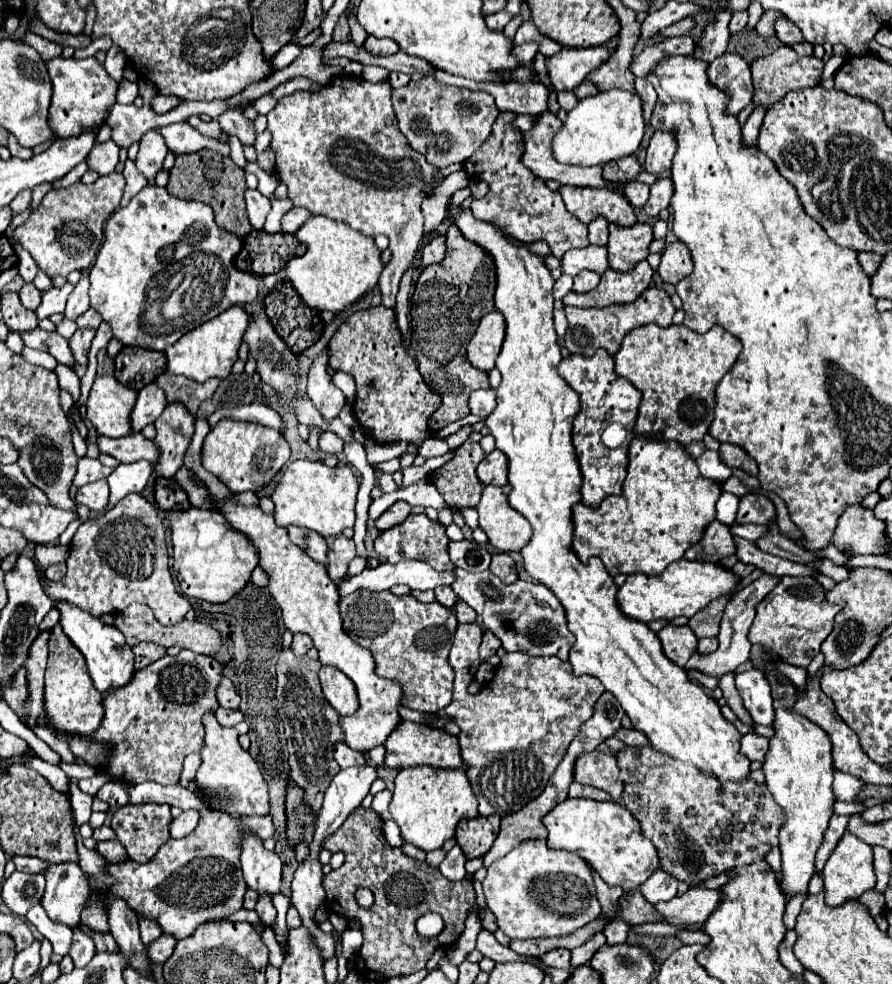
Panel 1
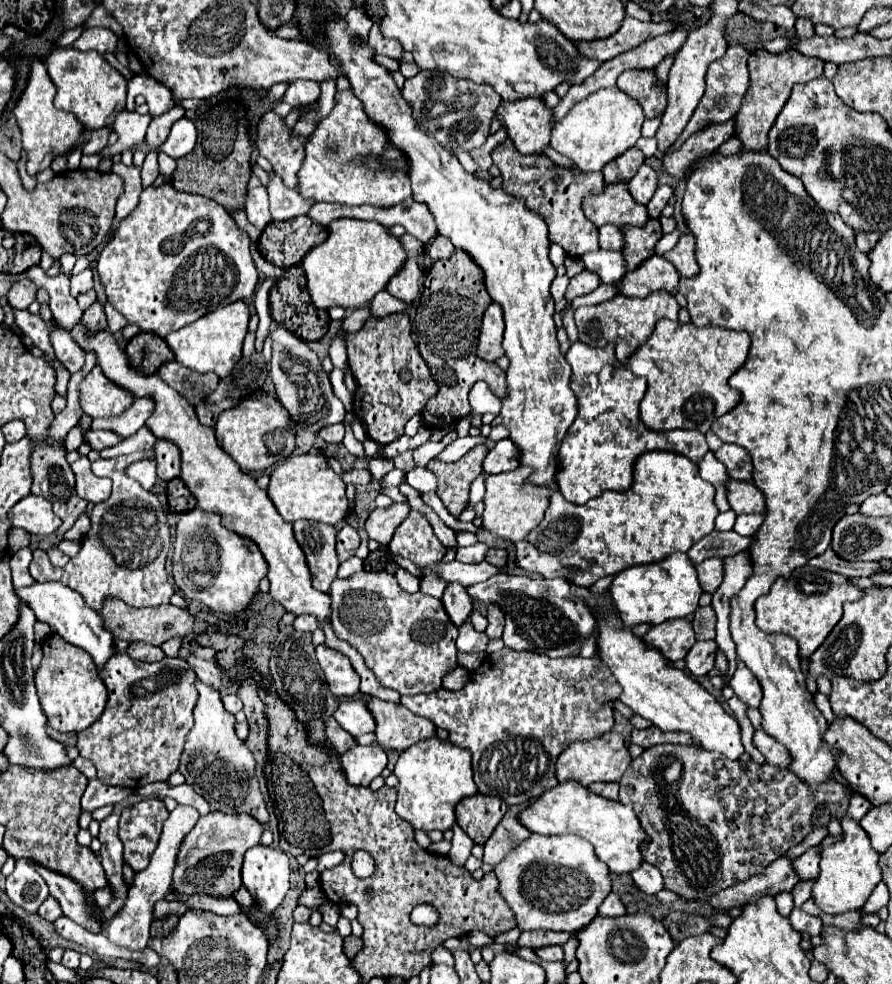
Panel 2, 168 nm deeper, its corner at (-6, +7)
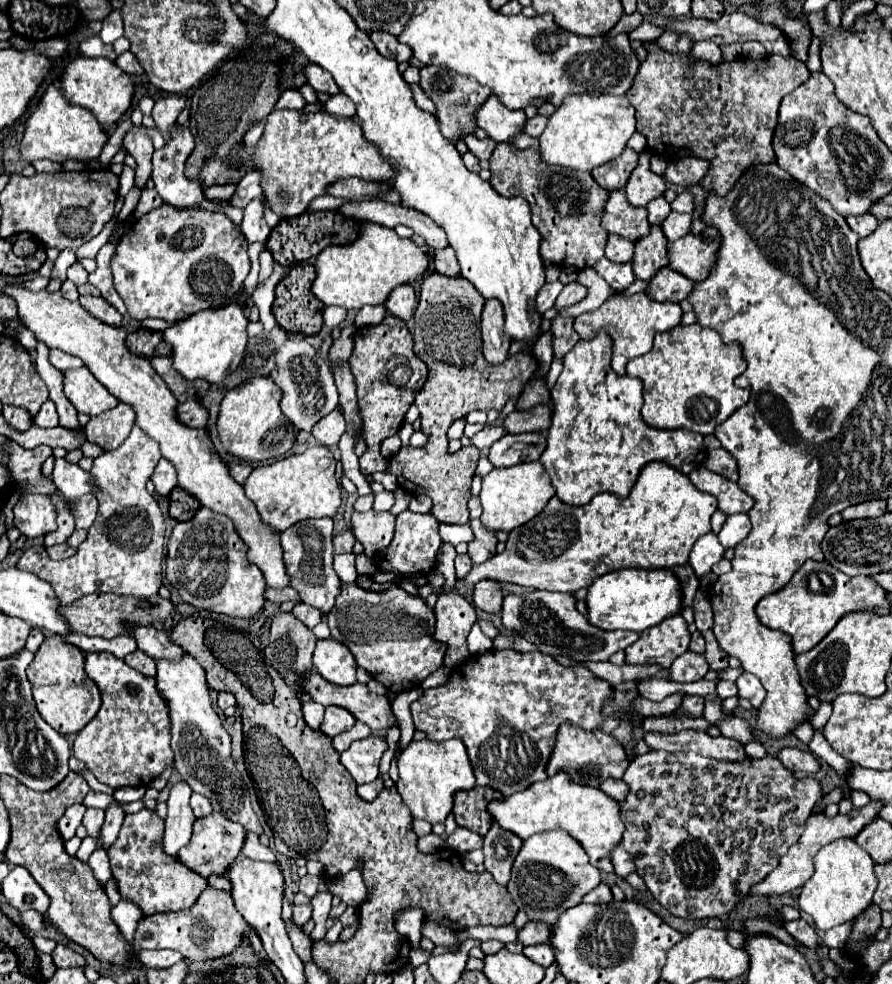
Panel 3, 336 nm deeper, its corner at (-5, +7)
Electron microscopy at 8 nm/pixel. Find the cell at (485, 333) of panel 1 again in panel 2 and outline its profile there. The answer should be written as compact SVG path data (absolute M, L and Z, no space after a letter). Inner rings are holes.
M493 302L483 314L477 358L487 362L495 362L497 358L501 358L505 354L501 348L501 342L503 342L503 310L499 308L497 302Z

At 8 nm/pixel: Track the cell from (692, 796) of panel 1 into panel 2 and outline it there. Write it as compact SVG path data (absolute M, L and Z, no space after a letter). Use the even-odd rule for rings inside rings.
M659 744L659 746L651 746L647 750L643 750L643 754L629 764L629 768L623 774L619 784L621 784L619 802L623 802L623 804L631 802L633 804L635 814L637 814L645 834L649 836L649 844L643 846L643 860L661 870L667 890L673 890L673 892L685 896L687 900L703 900L703 898L707 898L707 896L711 896L711 894L715 894L715 892L719 892L723 888L729 888L731 884L735 884L739 880L745 880L745 878L749 878L753 874L759 874L765 866L769 866L771 862L781 858L791 846L797 846L797 844L801 844L805 840L805 836L813 830L811 816L813 816L817 804L821 804L821 802L841 802L841 800L845 800L845 798L849 798L853 794L851 788L847 788L847 784L839 784L835 780L819 786L817 792L811 794L807 784L803 784L787 768L775 768L771 764L755 764L753 760L751 762L741 762L741 760L731 762L729 758L725 758L719 752L705 752L705 750L699 750L699 748L693 748L693 746L681 746L681 744ZM671 768L681 768L679 776L675 776L677 772L673 772Z

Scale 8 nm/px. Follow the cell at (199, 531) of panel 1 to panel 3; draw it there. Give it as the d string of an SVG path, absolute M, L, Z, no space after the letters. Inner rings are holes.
M178 486L172 490L168 514L178 520L178 524L174 526L174 532L168 540L166 578L176 588L180 598L198 610L234 618L250 618L266 602L266 580L260 568L248 562L248 546L238 536L232 520L208 508L198 508L200 502L190 492Z

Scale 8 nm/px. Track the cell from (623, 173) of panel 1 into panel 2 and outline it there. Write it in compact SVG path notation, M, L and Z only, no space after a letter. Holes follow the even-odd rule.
M629 148L623 156L611 160L611 164L607 164L601 172L603 172L607 184L629 182L637 174L637 170L643 162L645 162L643 152L639 148Z

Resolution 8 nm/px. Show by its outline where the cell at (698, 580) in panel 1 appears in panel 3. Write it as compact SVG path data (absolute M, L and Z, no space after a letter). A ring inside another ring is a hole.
M616 570L590 584L586 594L586 620L600 630L644 632L666 616L680 612L680 582L672 570Z

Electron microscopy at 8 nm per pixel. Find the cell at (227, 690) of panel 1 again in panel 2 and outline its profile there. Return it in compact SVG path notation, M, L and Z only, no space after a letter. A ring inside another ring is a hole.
M195 654L189 656L189 662L195 668L195 674L199 676L201 682L211 684L211 688L215 688L215 690L221 690L223 688L223 670L215 662L201 660Z

